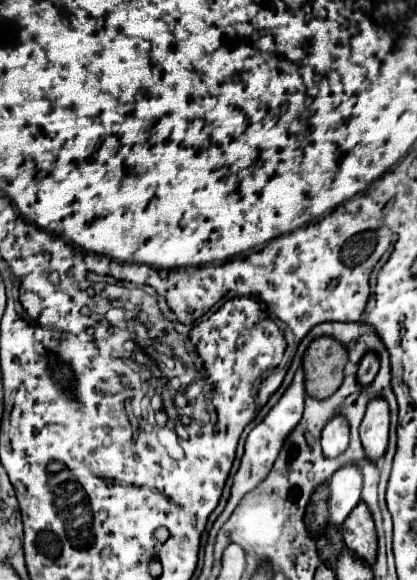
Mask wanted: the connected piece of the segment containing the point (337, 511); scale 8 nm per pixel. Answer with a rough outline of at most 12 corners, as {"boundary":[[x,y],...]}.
{"boundary":[[352,463],[328,483],[330,521],[342,527],[360,503],[362,475]]}

